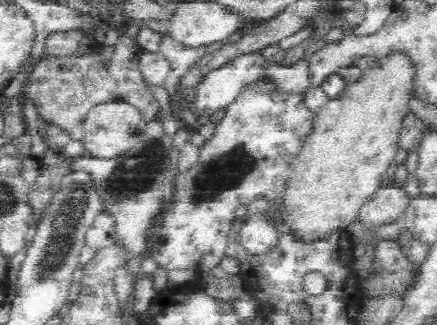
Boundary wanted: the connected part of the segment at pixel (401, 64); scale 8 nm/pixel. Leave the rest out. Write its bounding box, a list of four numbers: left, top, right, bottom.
[280,54,414,243]

